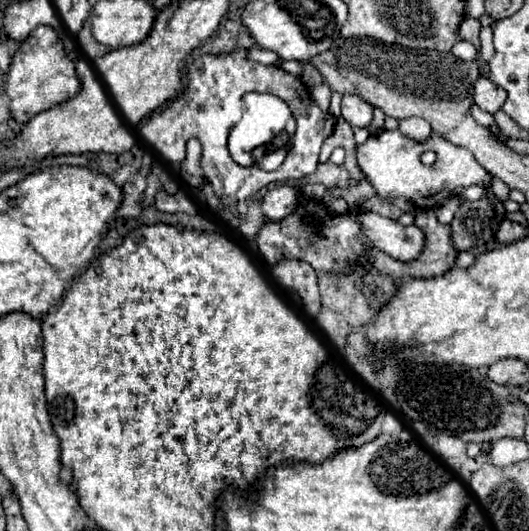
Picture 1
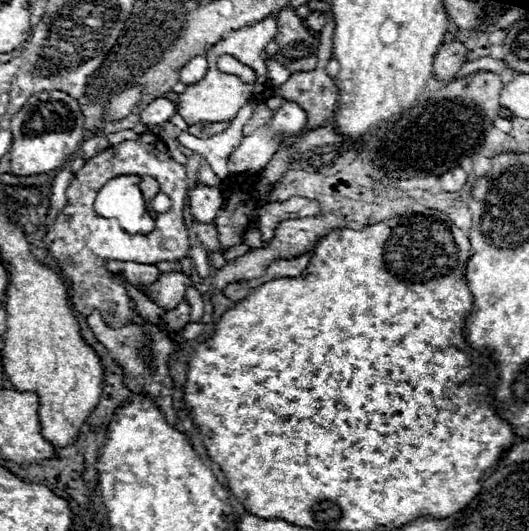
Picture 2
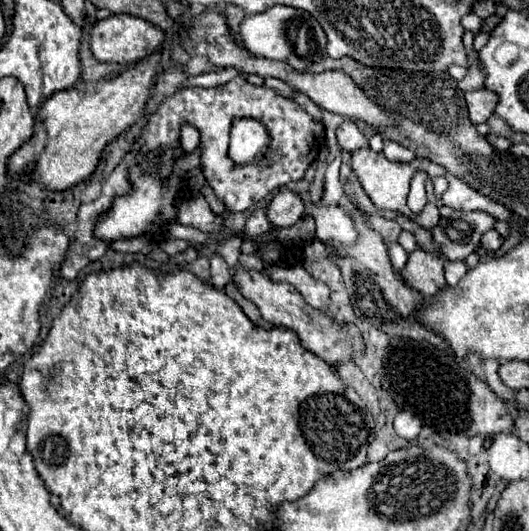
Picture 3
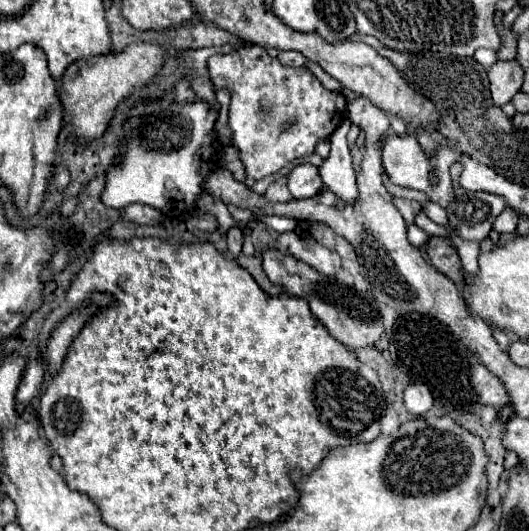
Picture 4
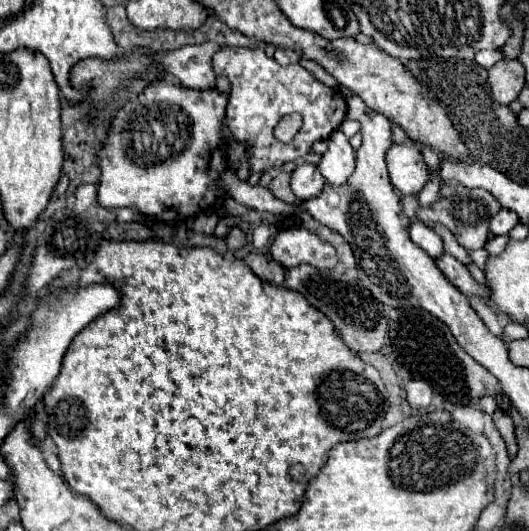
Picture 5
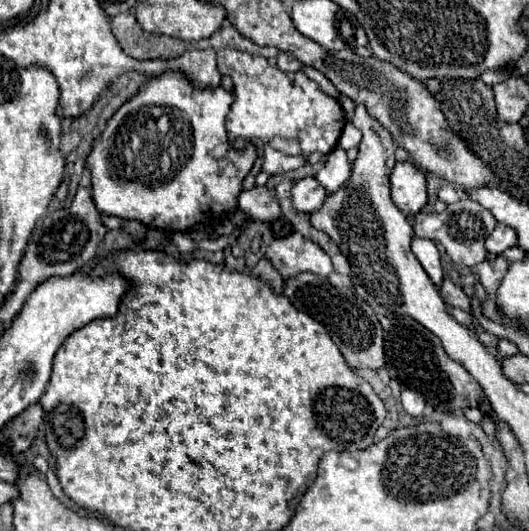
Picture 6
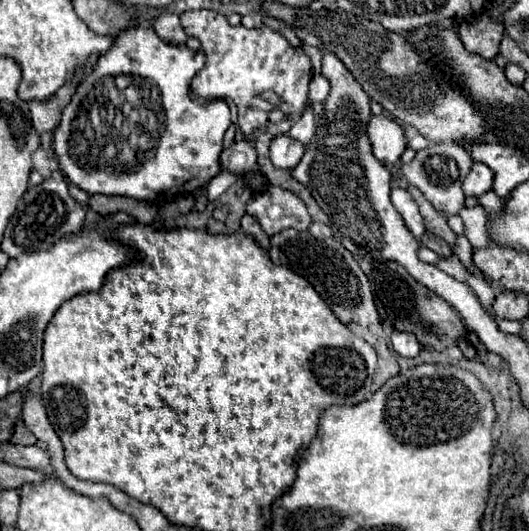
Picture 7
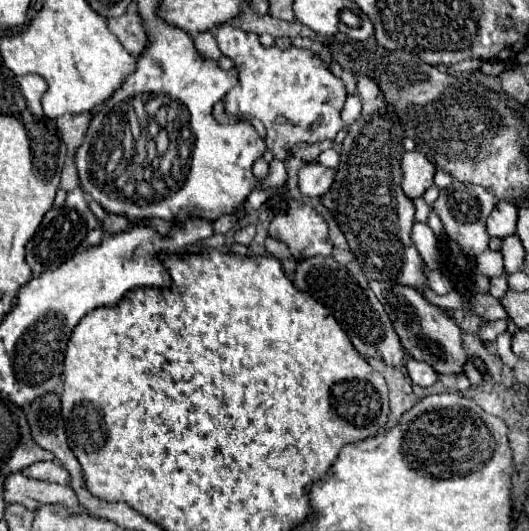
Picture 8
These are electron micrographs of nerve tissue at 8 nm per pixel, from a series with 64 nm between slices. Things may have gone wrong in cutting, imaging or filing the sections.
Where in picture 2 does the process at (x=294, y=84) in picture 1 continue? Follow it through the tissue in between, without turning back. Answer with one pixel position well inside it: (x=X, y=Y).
(x=83, y=241)

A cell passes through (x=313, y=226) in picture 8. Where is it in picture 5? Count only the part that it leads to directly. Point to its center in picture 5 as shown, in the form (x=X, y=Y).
(x=295, y=247)

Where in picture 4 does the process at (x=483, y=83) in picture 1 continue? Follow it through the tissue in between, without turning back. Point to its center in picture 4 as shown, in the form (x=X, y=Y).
(x=506, y=78)

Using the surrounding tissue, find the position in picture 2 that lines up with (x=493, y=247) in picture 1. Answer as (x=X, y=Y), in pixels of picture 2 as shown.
(x=330, y=40)

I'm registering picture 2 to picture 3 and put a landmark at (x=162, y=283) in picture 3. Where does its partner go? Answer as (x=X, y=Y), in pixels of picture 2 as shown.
(x=220, y=342)

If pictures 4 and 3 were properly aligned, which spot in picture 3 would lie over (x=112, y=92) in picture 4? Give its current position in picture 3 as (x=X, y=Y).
(x=91, y=125)

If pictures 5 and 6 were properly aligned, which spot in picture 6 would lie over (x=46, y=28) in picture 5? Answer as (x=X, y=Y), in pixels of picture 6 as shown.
(x=50, y=32)

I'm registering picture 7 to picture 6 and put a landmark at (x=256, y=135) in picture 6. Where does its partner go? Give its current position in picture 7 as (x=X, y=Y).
(x=226, y=99)

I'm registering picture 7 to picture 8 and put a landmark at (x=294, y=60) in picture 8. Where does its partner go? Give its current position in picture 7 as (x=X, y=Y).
(x=261, y=32)

